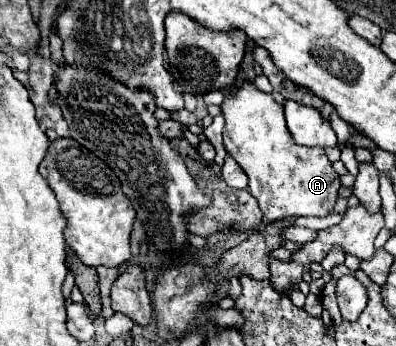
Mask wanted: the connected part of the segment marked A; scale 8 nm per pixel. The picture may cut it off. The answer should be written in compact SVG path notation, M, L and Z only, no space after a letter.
M243 83L237 93L223 93L223 143L227 153L235 157L247 173L249 193L259 201L265 221L273 223L299 215L327 217L335 209L341 181L325 151L321 147L303 147L293 143L285 125L283 105L275 103L269 93L259 91L253 83Z

